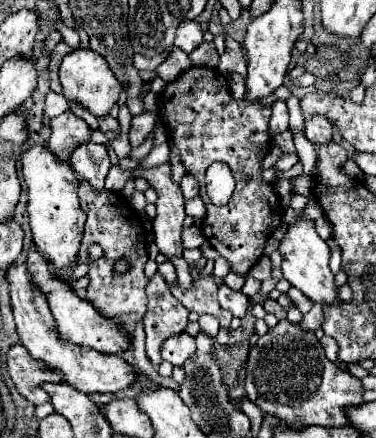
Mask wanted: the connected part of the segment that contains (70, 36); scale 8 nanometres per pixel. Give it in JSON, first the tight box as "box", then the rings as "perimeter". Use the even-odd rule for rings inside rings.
{"box":[55,21,80,49],"perimeter":[[[57,21],[57,23],[55,23],[55,29],[63,35],[63,41],[67,41],[69,47],[73,47],[73,49],[78,49],[80,47],[79,35],[77,35],[71,27],[67,27],[65,23],[59,23],[59,21]]]}

